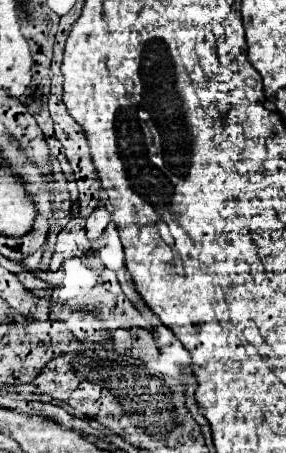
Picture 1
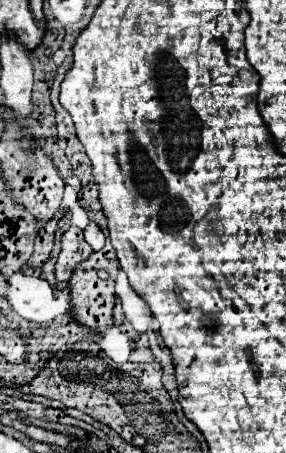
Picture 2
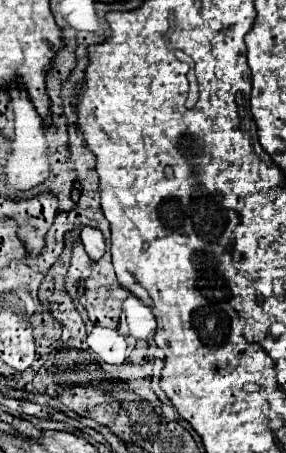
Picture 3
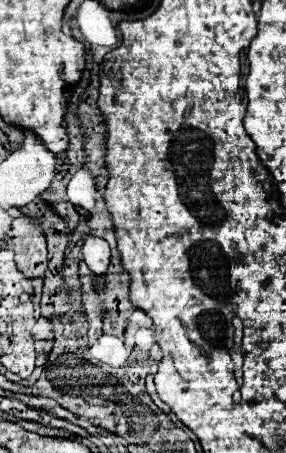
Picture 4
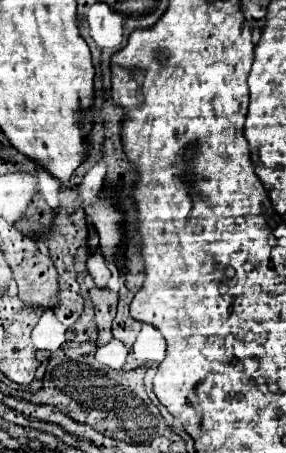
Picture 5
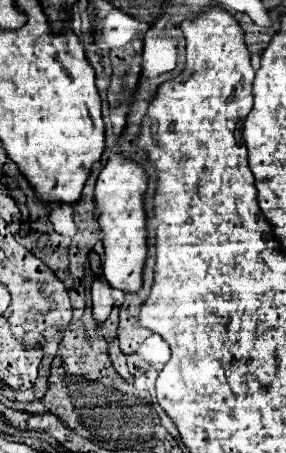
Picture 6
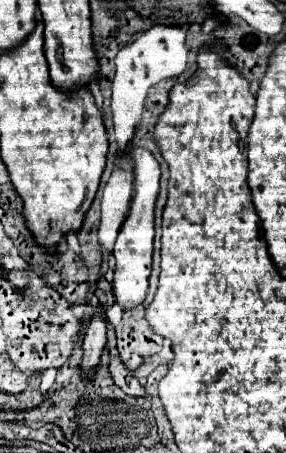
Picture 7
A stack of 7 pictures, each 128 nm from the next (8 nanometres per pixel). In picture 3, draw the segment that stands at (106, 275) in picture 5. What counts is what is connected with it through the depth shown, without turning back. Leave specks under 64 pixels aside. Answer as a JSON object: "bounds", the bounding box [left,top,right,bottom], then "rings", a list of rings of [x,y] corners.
{"bounds":[80,226,104,260],"rings":[[[84,226],[82,228],[82,234],[80,234],[80,240],[88,252],[88,256],[92,260],[100,260],[102,254],[104,254],[104,236],[98,228],[92,228],[92,226]]]}

